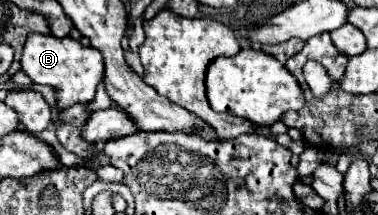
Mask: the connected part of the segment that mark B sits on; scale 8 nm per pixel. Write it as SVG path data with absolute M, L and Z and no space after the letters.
M40 33L28 35L20 65L22 71L32 79L32 83L50 85L56 89L56 103L60 109L72 107L76 103L90 103L104 75L104 63L98 49L84 47L80 41L74 41L72 37L58 39Z

